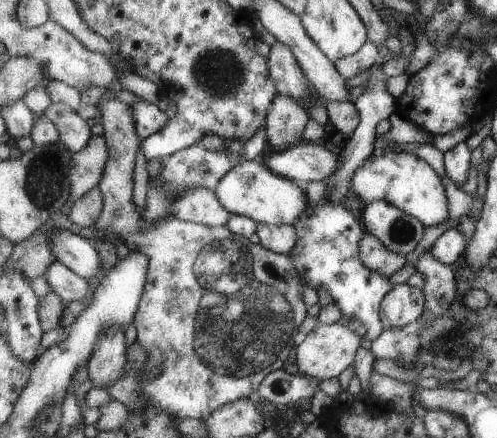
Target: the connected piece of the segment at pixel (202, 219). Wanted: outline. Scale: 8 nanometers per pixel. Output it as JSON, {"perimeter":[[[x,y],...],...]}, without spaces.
{"perimeter":[[[208,187],[188,189],[172,205],[173,217],[194,223],[214,226],[226,226],[233,216],[218,199],[215,190]]]}

